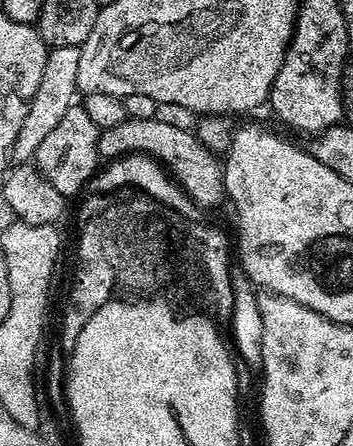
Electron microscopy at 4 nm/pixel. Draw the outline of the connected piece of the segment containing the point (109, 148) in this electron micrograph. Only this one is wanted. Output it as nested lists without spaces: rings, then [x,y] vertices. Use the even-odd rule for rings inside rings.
[[[128,118],[118,122],[118,126],[100,129],[98,154],[100,160],[109,162],[122,156],[139,153],[141,156],[156,159],[166,169],[167,175],[196,204],[204,208],[216,208],[225,203],[224,169],[217,153],[212,152],[200,141],[195,131],[183,127],[173,127],[156,118]],[[168,167],[168,168],[167,168]]]

